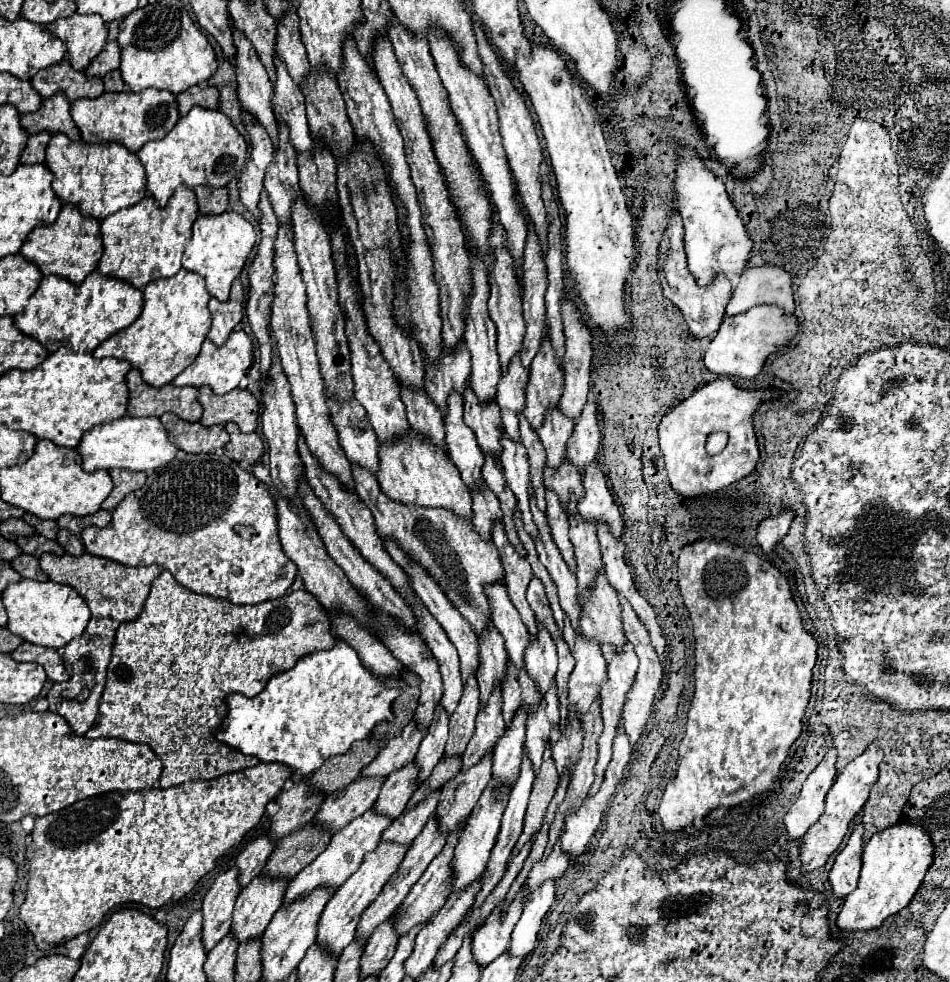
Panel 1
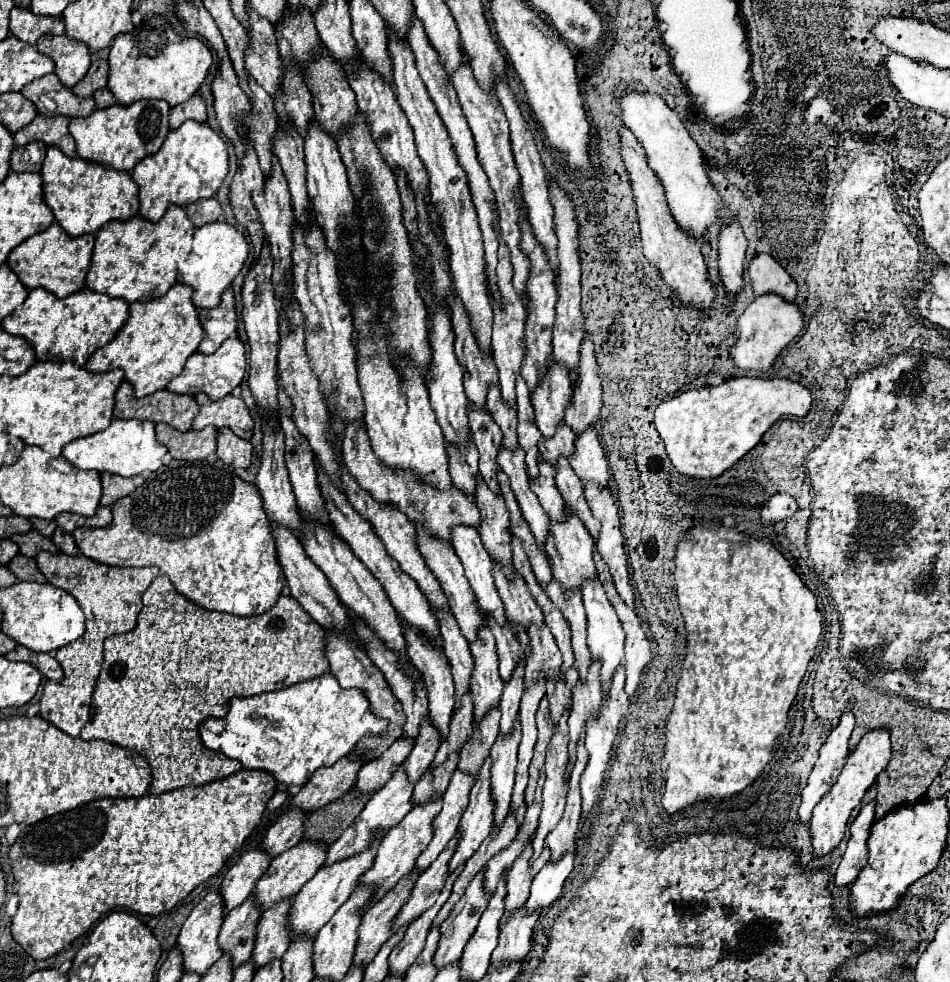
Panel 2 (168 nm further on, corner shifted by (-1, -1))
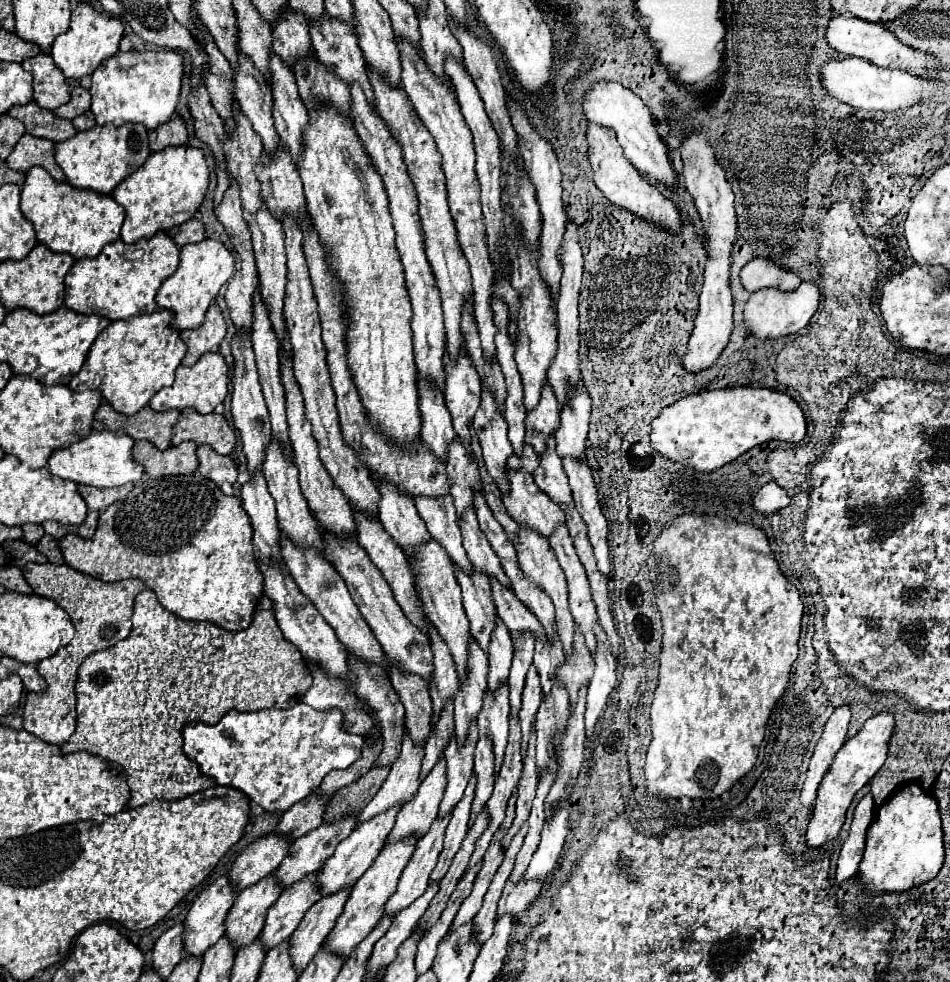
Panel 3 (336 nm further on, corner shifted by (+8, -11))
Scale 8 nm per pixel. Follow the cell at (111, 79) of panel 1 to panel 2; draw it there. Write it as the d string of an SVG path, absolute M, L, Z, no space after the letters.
M100 89L94 93L94 101L96 101L96 109L106 109L106 107L116 103L116 97L110 95L108 89Z

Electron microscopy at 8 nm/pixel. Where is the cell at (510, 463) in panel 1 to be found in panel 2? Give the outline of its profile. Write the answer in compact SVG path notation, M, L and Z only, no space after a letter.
M498 383L494 387L490 387L488 395L486 395L486 405L488 411L492 413L494 421L500 425L502 433L504 433L504 443L510 449L518 447L518 437L516 437L516 407L506 407L506 403L502 403L502 395L500 395L500 387Z

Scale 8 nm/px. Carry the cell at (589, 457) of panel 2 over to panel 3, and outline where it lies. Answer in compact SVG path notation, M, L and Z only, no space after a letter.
M577 387L577 397L569 401L569 409L561 409L561 427L555 433L557 455L561 459L571 457L585 461L587 449L587 425L591 413L591 399L585 393L585 387Z

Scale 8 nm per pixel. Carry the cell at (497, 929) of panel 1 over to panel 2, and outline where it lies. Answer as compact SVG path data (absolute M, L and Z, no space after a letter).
M532 841L526 843L526 851L522 851L522 855L518 855L518 859L514 861L514 867L508 873L504 919L510 917L510 911L514 907L522 907L522 903L526 903L528 893L530 893L530 883L536 877L536 873L544 867L544 863L550 859L550 851L548 851L548 847L544 847L542 855L532 863L530 863L530 857L532 857Z

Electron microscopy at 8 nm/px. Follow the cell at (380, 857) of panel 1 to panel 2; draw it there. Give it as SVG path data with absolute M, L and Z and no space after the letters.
M434 799L434 803L422 803L422 807L412 807L412 811L402 819L402 823L398 823L398 827L390 827L390 833L386 831L386 835L380 841L374 865L360 877L362 885L376 885L374 893L376 897L372 903L382 899L382 895L386 895L386 891L390 891L396 885L396 881L414 867L414 859L422 855L422 851L428 847L432 839L434 833L432 819L436 819L440 809L442 809L442 799Z

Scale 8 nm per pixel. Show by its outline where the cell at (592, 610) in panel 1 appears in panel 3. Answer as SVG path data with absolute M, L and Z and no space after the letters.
M507 471L507 477L511 481L511 495L503 495L503 503L509 515L521 527L533 529L549 541L557 527L565 525L561 505L557 505L545 491L537 489L533 475L525 471Z

